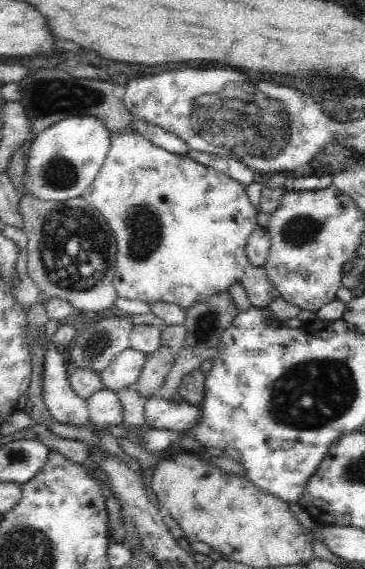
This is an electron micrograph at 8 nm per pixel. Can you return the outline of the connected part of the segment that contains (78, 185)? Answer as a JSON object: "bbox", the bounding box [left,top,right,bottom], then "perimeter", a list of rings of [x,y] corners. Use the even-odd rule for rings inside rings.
{"bbox":[23,116,112,200],"perimeter":[[[70,116],[52,124],[30,144],[23,184],[40,200],[68,200],[82,196],[110,152],[112,134],[94,116]]]}

